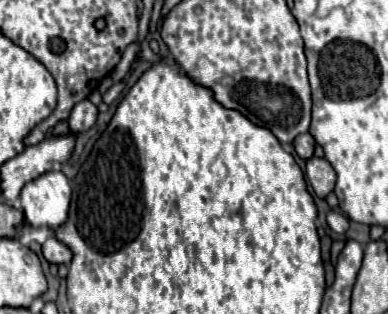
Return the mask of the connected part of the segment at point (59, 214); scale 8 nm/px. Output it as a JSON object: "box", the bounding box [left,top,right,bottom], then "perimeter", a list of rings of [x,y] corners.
{"box":[20,171,70,229],"perimeter":[[[48,171],[24,185],[20,201],[30,227],[58,229],[68,219],[70,183],[62,171]]]}

